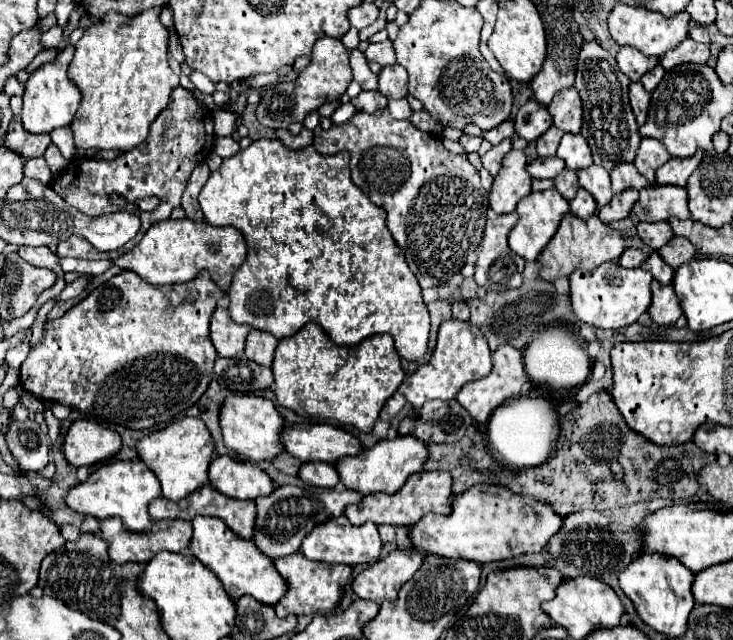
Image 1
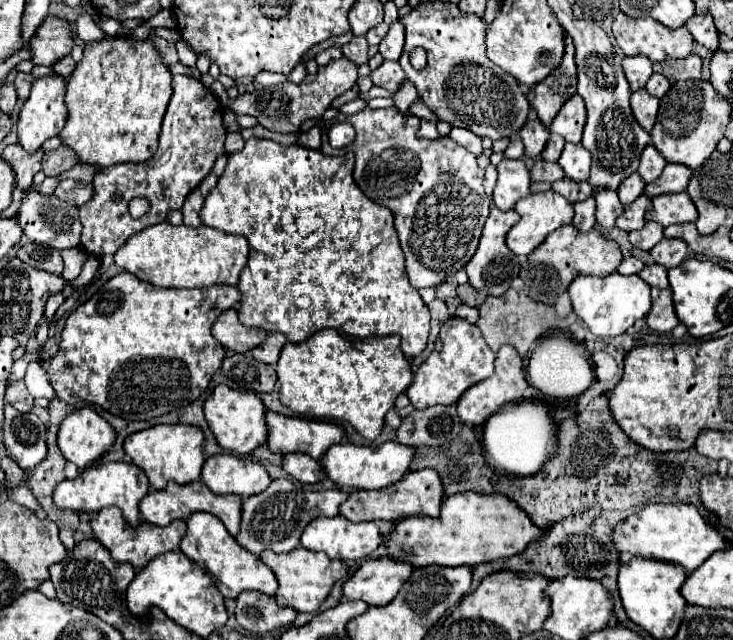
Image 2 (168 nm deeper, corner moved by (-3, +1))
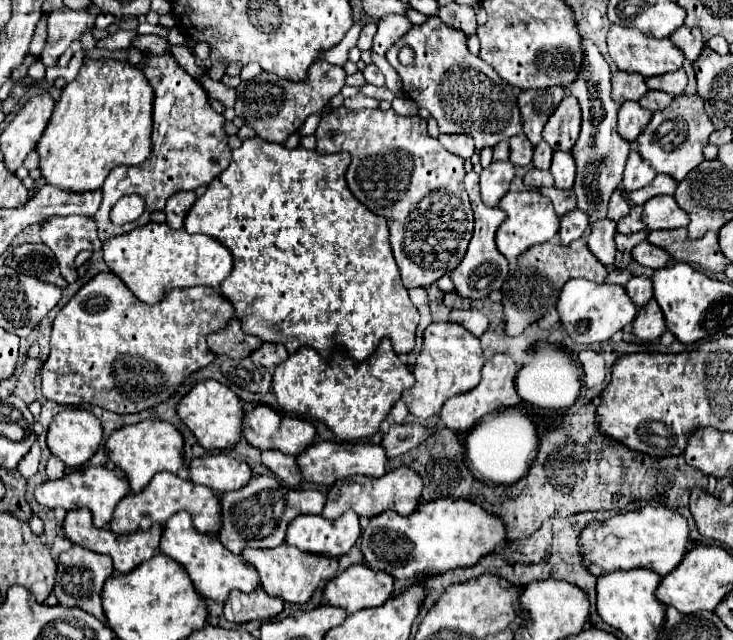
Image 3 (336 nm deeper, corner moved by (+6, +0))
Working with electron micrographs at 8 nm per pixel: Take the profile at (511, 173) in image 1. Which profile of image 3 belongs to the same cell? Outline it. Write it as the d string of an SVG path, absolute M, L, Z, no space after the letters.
M491 162L481 172L481 198L487 206L497 206L499 200L509 192L515 176L511 162Z

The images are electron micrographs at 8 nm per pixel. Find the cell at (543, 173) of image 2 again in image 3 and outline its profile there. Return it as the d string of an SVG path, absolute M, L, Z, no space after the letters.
M529 168L527 174L523 176L525 186L533 186L533 188L541 188L541 186L553 186L553 176L549 170L537 170L537 168Z

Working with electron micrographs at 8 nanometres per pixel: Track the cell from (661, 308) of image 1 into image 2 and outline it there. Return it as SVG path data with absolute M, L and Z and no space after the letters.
M652 287L652 309L646 315L646 325L656 333L668 333L678 325L670 289Z

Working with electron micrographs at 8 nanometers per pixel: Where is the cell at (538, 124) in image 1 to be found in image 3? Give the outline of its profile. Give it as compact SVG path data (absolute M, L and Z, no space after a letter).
M521 132L509 140L511 144L511 162L519 166L529 166L533 158L533 144L527 140L527 136Z

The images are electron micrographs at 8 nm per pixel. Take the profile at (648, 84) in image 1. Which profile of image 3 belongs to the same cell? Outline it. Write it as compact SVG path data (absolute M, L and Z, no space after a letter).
M647 90L647 94L639 100L639 104L643 108L649 108L651 112L657 112L661 108L665 108L665 104L669 104L671 96L665 92L657 92L657 90Z

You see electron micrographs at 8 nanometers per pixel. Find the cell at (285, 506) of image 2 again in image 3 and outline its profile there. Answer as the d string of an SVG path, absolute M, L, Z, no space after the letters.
M253 476L249 484L237 492L225 492L221 498L223 528L219 540L233 554L243 548L277 548L285 540L287 524L299 514L321 514L327 498L317 490L285 490L275 476Z

